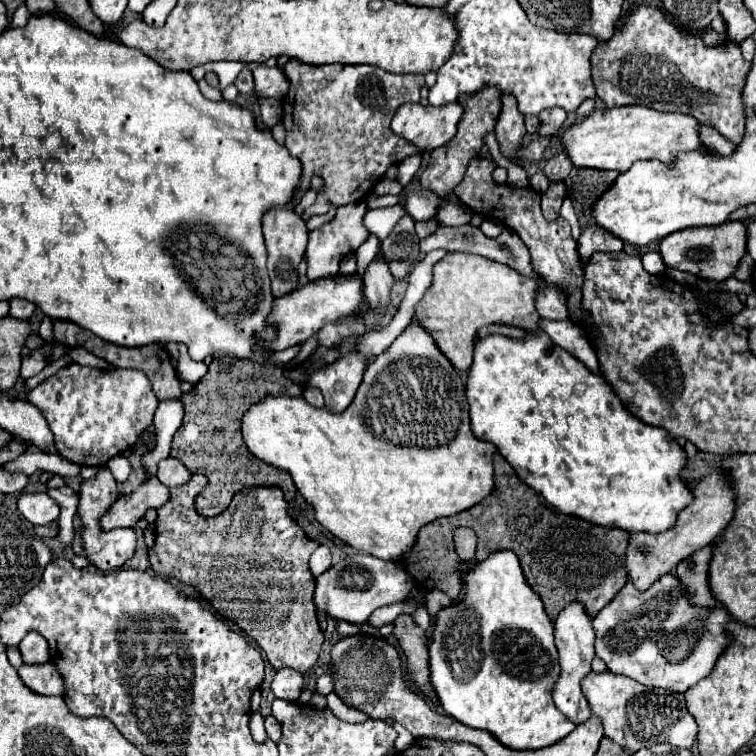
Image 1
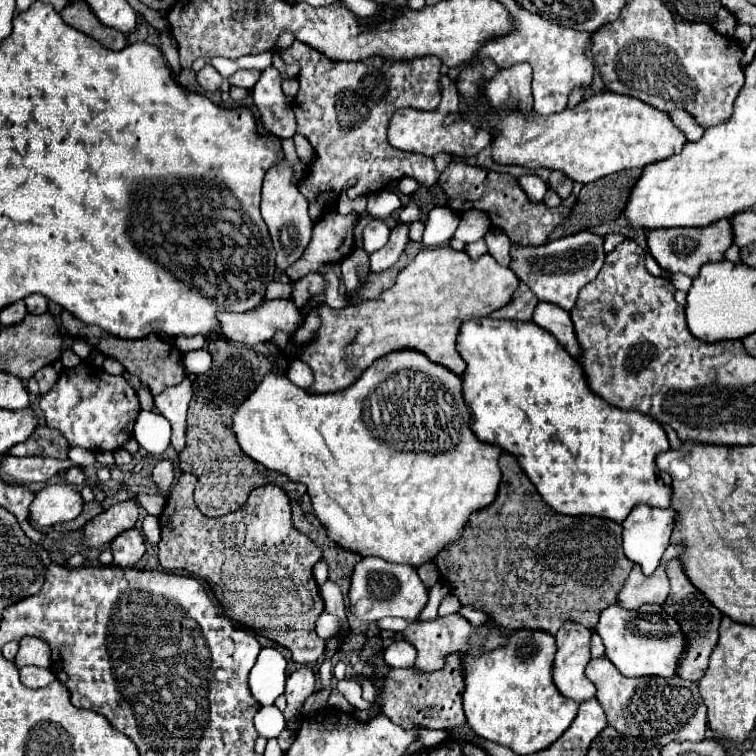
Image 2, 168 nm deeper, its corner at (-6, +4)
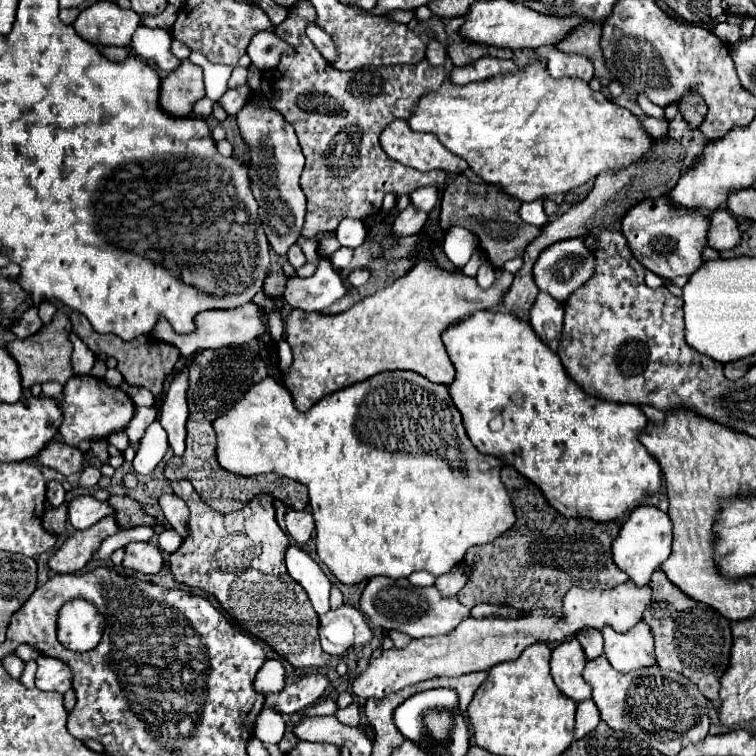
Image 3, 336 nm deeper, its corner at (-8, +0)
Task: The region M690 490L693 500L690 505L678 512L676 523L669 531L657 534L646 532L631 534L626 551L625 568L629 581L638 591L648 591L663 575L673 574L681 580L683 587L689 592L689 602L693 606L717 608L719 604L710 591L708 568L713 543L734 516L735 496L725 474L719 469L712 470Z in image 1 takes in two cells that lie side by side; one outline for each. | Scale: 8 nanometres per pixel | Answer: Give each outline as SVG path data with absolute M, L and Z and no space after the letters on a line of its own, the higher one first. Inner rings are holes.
M712 470L690 490L693 500L690 505L678 512L676 523L669 531L657 534L646 532L631 534L626 551L625 568L628 579L636 590L648 591L663 575L673 574L676 566L684 559L713 544L732 520L736 508L735 496L721 470Z
M713 544L703 547L676 566L673 575L677 576L686 591L689 602L699 608L717 608L719 606L708 580L708 568L711 561Z

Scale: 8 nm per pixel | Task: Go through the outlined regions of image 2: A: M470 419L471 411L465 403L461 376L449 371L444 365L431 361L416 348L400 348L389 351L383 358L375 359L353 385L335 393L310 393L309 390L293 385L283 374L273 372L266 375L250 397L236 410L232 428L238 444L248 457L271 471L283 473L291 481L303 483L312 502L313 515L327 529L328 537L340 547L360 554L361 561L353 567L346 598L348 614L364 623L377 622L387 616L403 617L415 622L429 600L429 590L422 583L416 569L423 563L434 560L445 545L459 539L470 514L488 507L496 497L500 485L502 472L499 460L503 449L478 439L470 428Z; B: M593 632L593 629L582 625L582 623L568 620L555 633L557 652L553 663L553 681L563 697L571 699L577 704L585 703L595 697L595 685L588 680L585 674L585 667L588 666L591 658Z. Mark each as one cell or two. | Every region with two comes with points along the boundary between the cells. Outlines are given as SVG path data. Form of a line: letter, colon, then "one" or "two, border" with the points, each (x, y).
A: two, border (361, 557), (374, 555), (390, 562), (407, 563), (416, 568)
B: one

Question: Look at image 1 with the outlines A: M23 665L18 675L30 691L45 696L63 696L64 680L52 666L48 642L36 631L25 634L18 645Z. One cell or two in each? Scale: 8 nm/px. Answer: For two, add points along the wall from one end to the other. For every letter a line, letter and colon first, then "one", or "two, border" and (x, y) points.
A: two, border (50, 662), (36, 664), (23, 664)

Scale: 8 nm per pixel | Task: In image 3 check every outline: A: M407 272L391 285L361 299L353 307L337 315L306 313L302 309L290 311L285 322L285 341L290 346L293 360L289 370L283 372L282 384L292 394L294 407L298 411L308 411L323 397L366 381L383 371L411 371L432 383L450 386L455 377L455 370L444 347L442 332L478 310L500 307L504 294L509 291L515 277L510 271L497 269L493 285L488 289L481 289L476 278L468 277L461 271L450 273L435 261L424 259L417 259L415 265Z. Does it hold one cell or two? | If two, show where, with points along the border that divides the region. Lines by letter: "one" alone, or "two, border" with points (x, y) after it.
A: one

